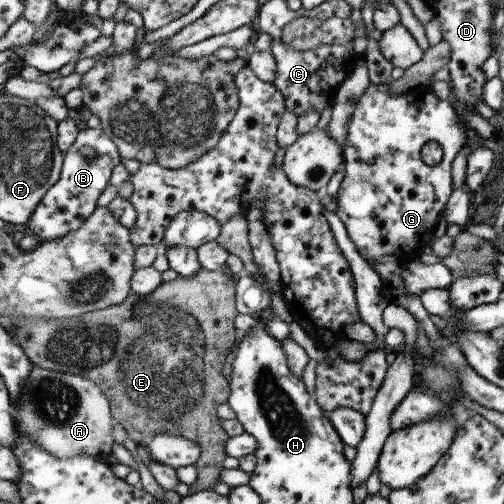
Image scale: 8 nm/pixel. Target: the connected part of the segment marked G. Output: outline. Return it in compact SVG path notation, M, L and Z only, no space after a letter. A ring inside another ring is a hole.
M369 83L349 116L345 128L347 136L342 148L344 173L336 196L335 214L345 226L349 240L355 244L357 254L367 264L373 264L385 254L421 252L431 242L435 224L453 190L451 165L454 156L463 150L467 136L457 120L451 101L440 100L428 86L414 88L399 96L391 96L386 89L387 84ZM429 140L435 140L442 150L441 160L435 166L423 163L419 155L423 144Z

